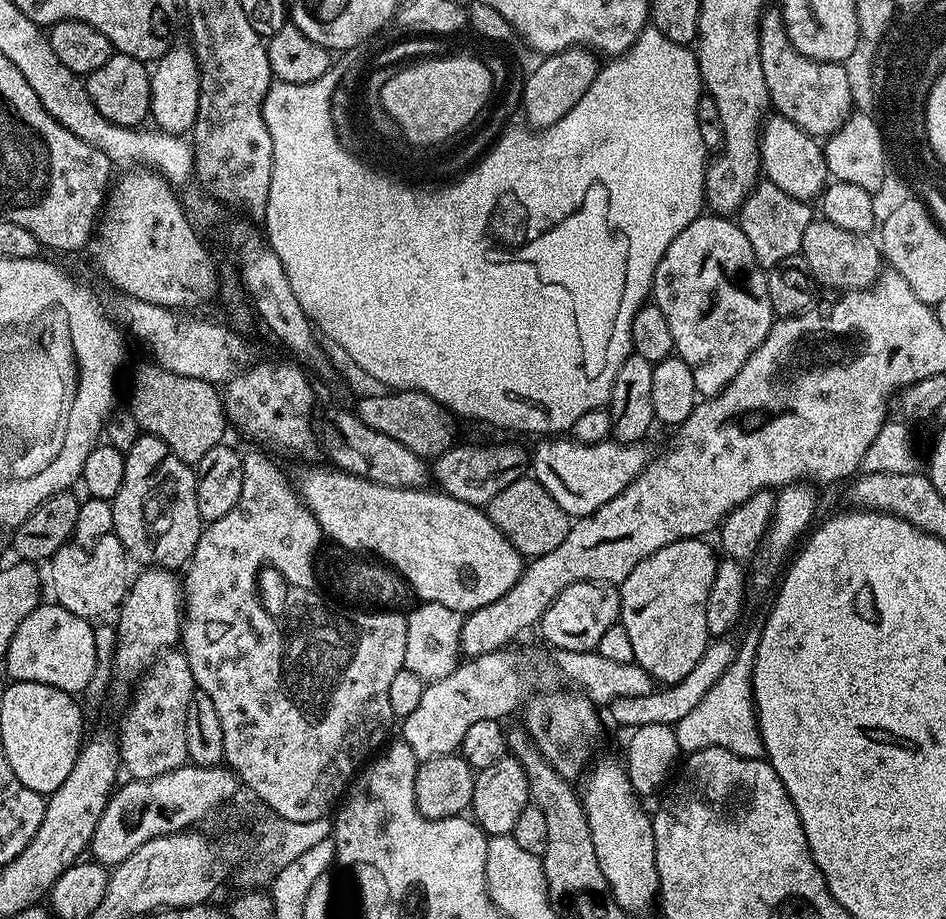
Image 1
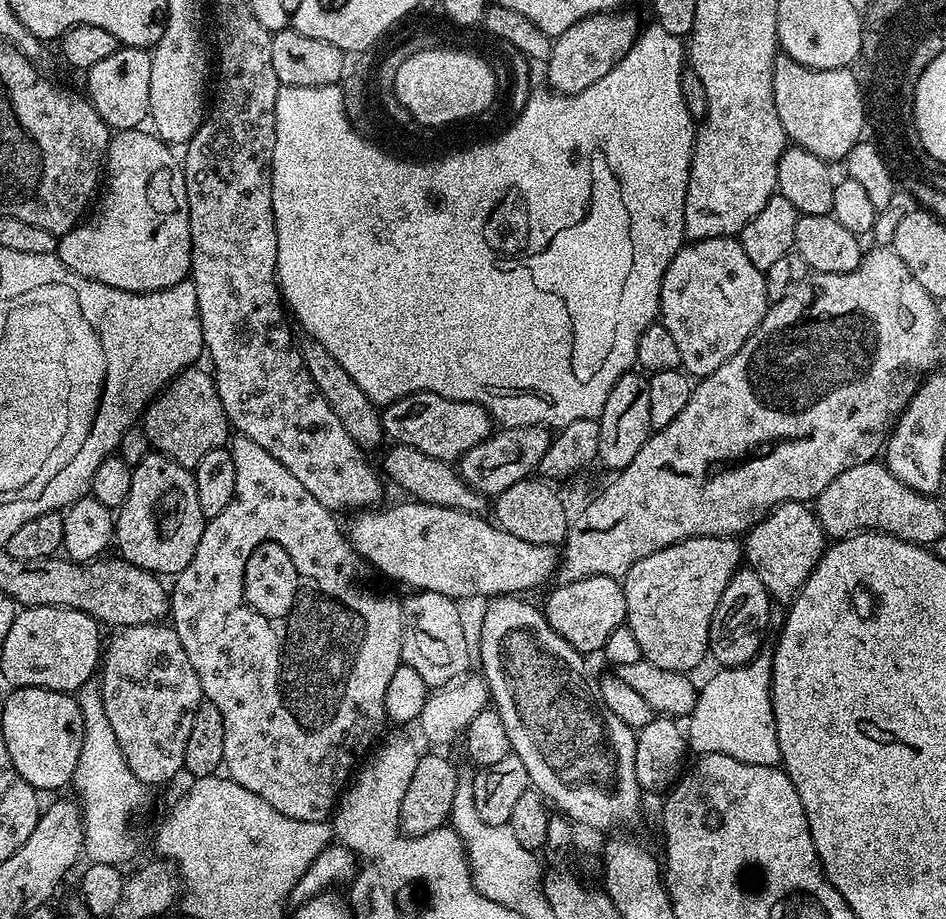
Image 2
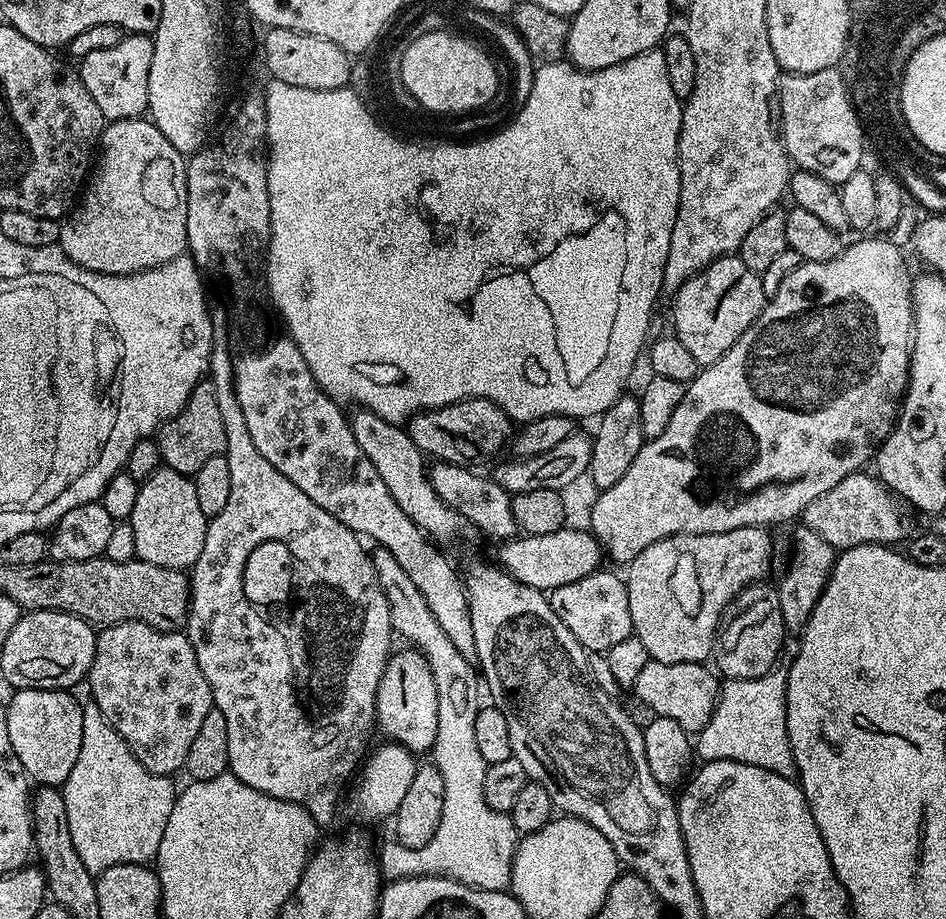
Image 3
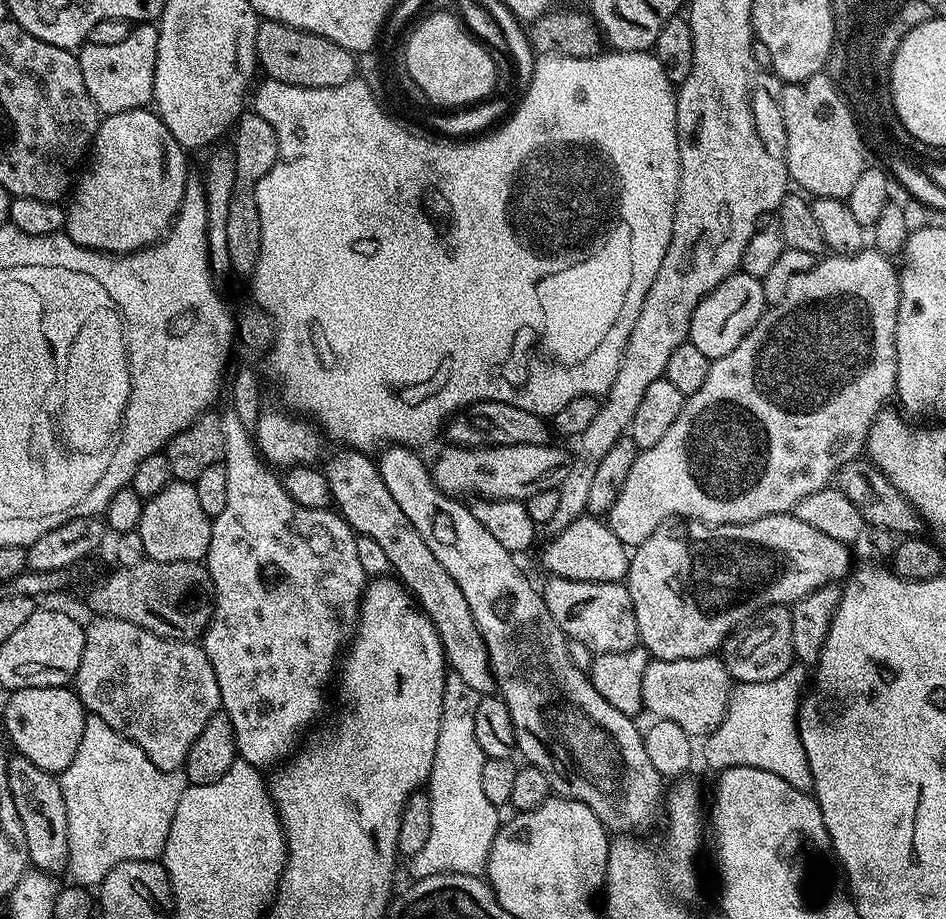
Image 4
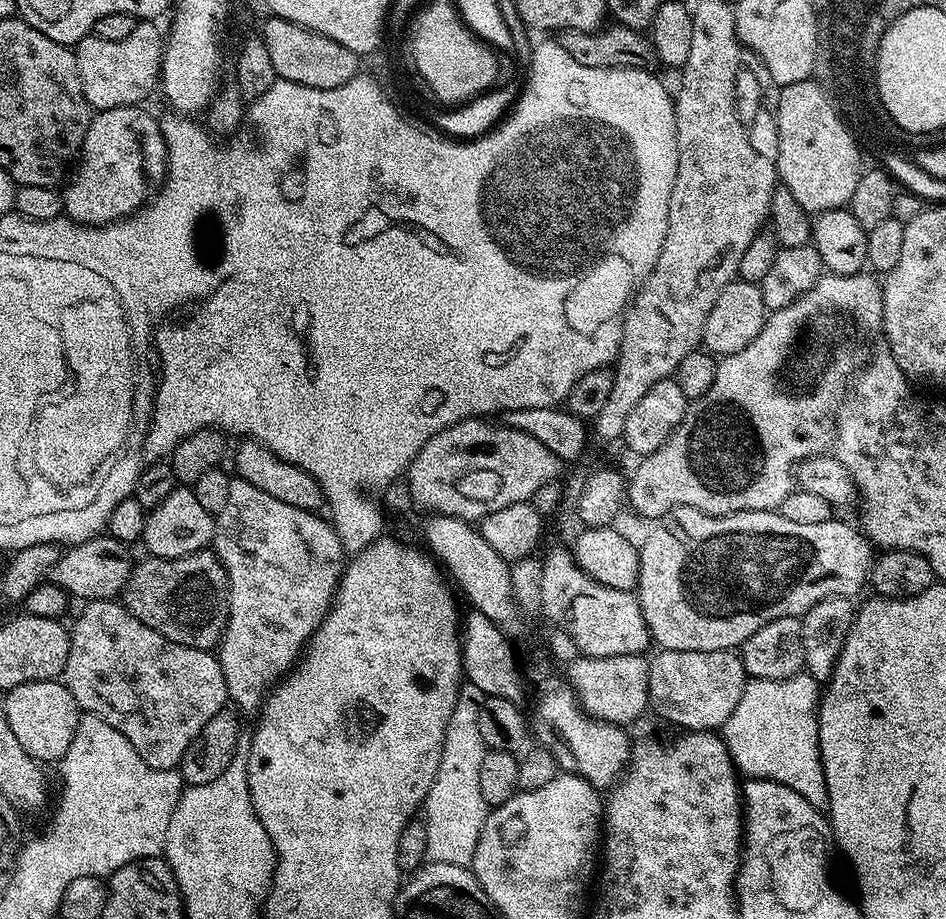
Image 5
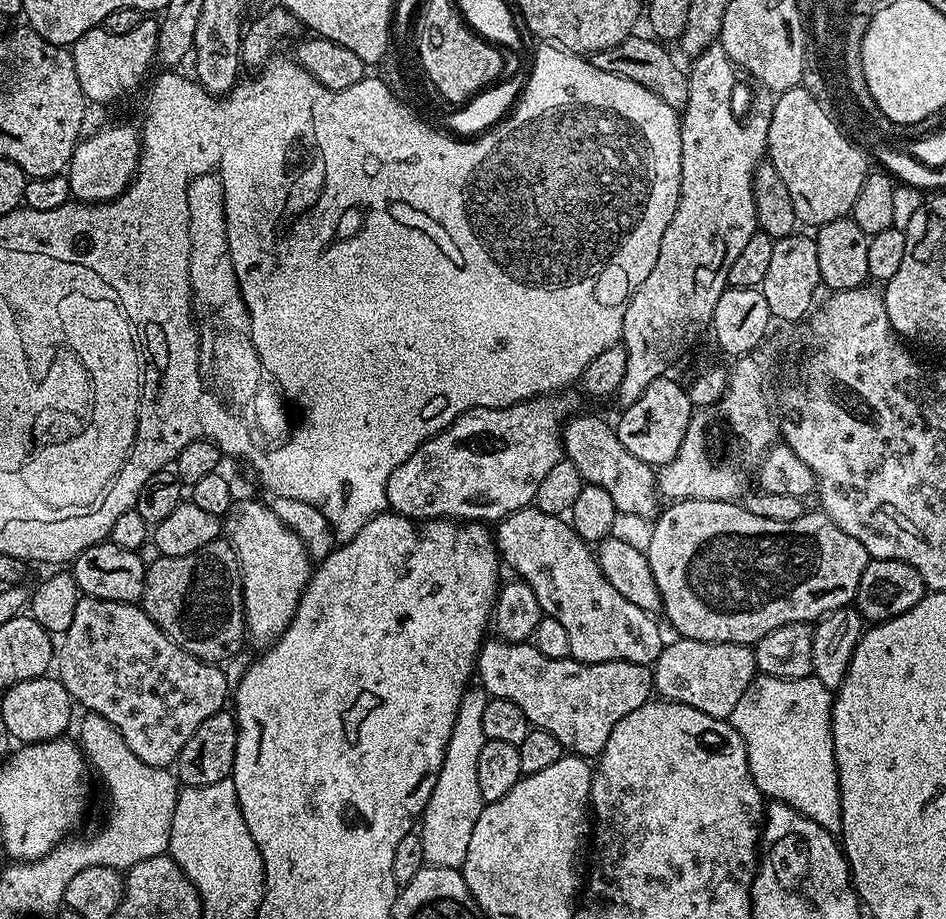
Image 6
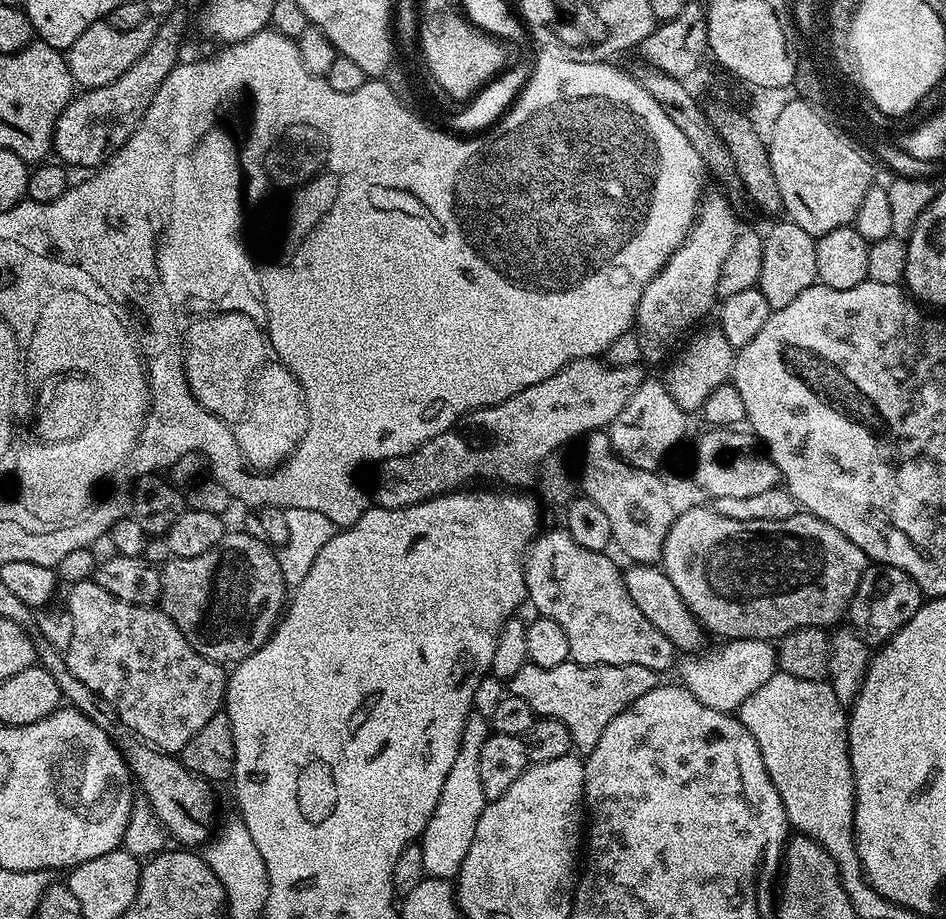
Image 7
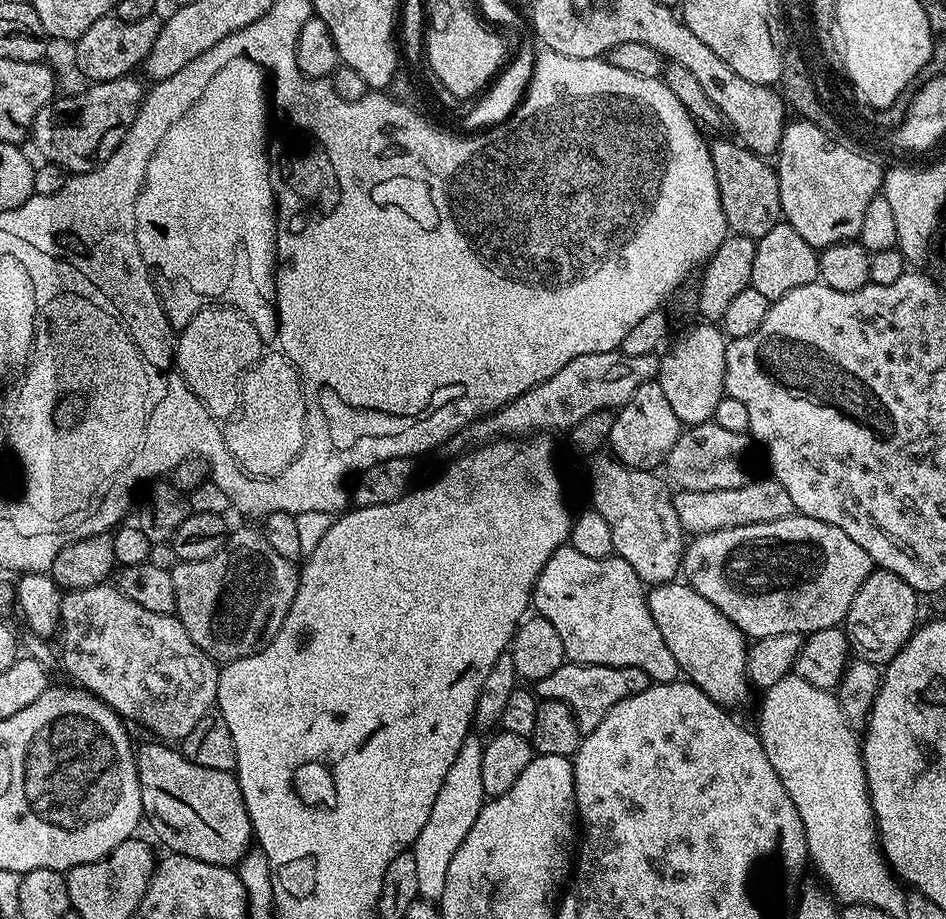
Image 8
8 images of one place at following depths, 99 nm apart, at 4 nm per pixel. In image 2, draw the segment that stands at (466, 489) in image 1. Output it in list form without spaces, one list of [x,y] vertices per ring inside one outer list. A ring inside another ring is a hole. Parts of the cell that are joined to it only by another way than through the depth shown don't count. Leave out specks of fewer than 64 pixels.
[[[542,424],[501,427],[478,442],[478,446],[466,450],[466,454],[458,461],[459,474],[475,492],[481,492],[485,498],[495,498],[502,494],[502,490],[510,490],[514,482],[529,479],[539,469],[553,439],[553,433]]]

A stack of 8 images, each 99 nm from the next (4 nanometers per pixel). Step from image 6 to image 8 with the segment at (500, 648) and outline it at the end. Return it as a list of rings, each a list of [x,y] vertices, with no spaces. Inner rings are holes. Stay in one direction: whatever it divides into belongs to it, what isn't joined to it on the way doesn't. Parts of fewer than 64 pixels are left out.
[[[566,662],[561,668],[554,670],[554,674],[546,674],[546,678],[535,681],[534,692],[541,701],[557,700],[566,706],[570,706],[581,733],[587,734],[594,730],[594,726],[598,726],[598,722],[602,722],[602,718],[606,718],[606,714],[610,714],[610,710],[614,710],[614,706],[618,706],[618,702],[622,702],[622,698],[642,694],[642,690],[646,690],[649,683],[647,674],[634,666],[602,666],[601,664],[573,664]]]

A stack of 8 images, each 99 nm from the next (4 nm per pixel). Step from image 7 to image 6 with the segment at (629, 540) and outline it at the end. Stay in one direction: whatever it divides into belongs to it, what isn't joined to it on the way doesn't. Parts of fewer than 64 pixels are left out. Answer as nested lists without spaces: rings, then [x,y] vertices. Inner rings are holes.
[[[573,415],[562,429],[564,454],[567,460],[578,466],[578,474],[582,474],[585,484],[602,486],[602,490],[610,494],[617,513],[624,515],[625,512],[628,516],[651,521],[662,504],[658,495],[657,469],[642,462],[642,458],[634,458],[634,454],[630,454],[630,450],[622,446],[611,423],[607,424],[600,416],[580,415]]]

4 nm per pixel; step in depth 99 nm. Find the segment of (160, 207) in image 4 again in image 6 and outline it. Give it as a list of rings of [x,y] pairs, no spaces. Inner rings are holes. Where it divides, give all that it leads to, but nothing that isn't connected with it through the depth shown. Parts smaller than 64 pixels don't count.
[[[112,124],[109,128],[90,132],[72,151],[66,175],[73,201],[82,204],[105,204],[107,200],[121,196],[136,179],[136,169],[140,166],[141,129],[132,124]]]

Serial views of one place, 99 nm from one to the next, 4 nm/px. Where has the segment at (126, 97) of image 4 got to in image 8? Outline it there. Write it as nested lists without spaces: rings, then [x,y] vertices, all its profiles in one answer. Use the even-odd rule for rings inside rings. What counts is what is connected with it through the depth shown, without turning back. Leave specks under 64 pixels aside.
[[[115,14],[98,18],[98,22],[94,22],[94,26],[90,26],[90,30],[86,30],[74,44],[76,68],[85,76],[85,81],[117,80],[119,76],[139,69],[154,46],[154,38],[158,38],[162,23],[158,17],[153,14],[142,18],[142,22],[122,22]]]

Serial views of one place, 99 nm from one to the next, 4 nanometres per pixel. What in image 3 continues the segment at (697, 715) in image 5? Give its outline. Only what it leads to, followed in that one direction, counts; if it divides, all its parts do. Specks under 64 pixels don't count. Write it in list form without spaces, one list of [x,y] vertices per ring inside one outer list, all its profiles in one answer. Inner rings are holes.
[[[650,658],[638,673],[634,693],[636,692],[637,698],[649,708],[652,716],[674,718],[674,722],[678,722],[682,730],[686,730],[689,734],[698,734],[704,729],[706,722],[710,722],[721,686],[721,681],[716,680],[717,673],[711,667],[710,669],[704,667],[708,666],[703,663],[686,662],[667,664]]]

